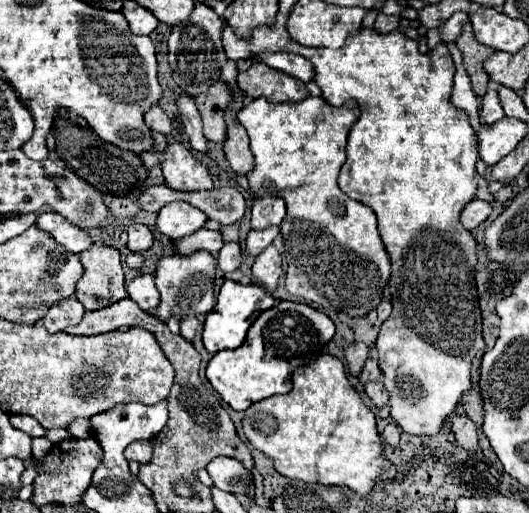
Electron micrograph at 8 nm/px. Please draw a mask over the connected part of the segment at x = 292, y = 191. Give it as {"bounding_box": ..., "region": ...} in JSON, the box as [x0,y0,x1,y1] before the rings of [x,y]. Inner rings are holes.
{"bounding_box":[237,96,391,316],"region":[[[315,96],[285,104],[271,104],[267,98],[255,98],[237,114],[237,120],[249,134],[255,160],[253,170],[247,174],[251,196],[277,196],[287,204],[287,216],[281,222],[281,236],[285,240],[283,256],[287,262],[287,290],[307,302],[323,306],[325,310],[345,312],[349,316],[365,316],[381,302],[381,292],[389,280],[391,268],[385,246],[379,240],[375,212],[361,202],[351,200],[337,186],[337,176],[345,162],[347,134],[353,122],[357,122],[359,114],[359,106],[353,100],[347,100],[343,106],[333,108],[323,98]]]}

